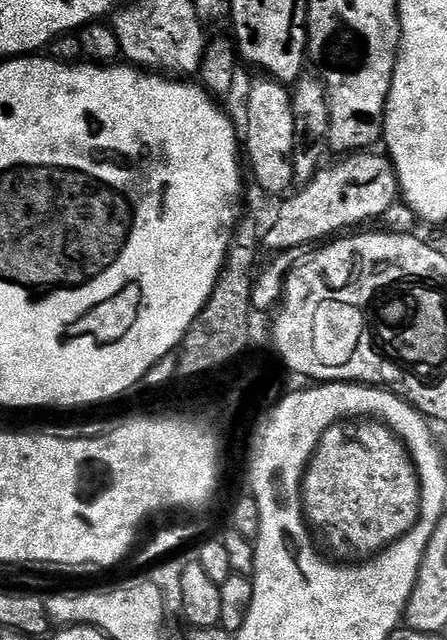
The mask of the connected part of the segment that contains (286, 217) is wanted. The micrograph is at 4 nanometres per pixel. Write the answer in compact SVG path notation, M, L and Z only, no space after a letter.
M365 150L344 154L337 159L340 160L337 164L321 167L315 178L296 190L300 192L293 191L287 197L289 200L277 210L276 217L271 217L262 237L263 247L268 247L272 254L287 252L289 248L303 249L304 244L327 241L345 230L367 225L364 224L367 220L386 215L392 203L398 200L398 185L391 160L387 155L380 153L379 156L378 153Z

